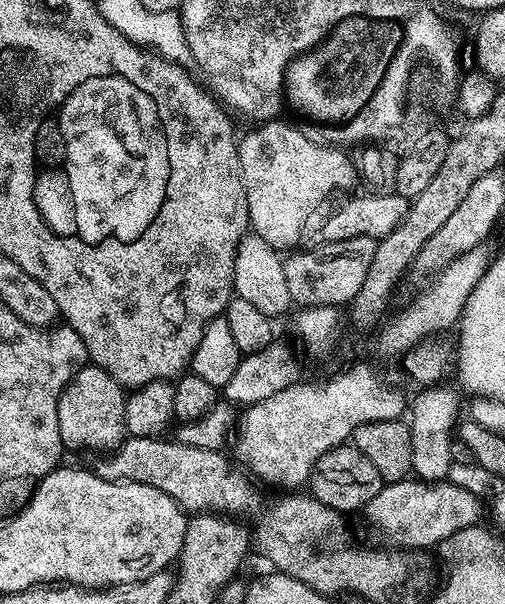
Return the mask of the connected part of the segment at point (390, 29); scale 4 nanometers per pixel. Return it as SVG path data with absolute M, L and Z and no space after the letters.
M357 16L342 20L327 36L304 54L297 55L284 72L287 109L312 122L349 122L374 96L390 60L398 52L406 31L397 20Z

